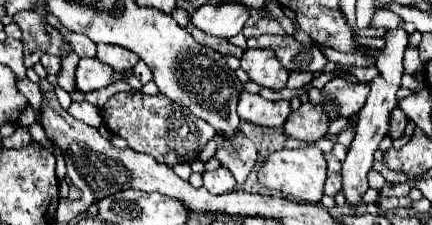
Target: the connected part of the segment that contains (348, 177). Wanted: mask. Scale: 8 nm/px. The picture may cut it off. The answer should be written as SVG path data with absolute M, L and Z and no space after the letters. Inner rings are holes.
M390 28L390 30L386 30L384 40L386 40L386 46L380 50L378 60L376 60L376 68L378 68L380 76L370 82L370 94L368 94L368 100L366 100L364 108L360 110L360 118L358 118L358 126L356 126L358 128L356 136L354 136L354 140L350 144L346 160L342 164L342 190L346 194L346 200L352 206L362 202L362 196L368 190L366 174L370 172L370 168L374 164L374 152L376 152L380 140L386 136L388 112L392 112L392 108L398 104L396 102L396 90L400 88L402 56L404 56L404 50L408 46L408 32L404 28Z

